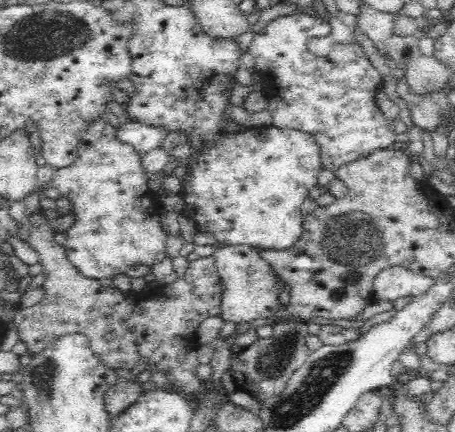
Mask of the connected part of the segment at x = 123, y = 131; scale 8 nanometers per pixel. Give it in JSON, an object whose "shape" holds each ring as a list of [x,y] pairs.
{"shape":[[[127,120],[118,130],[118,139],[130,143],[140,154],[159,148],[170,133],[166,125],[150,125],[150,122]]]}

